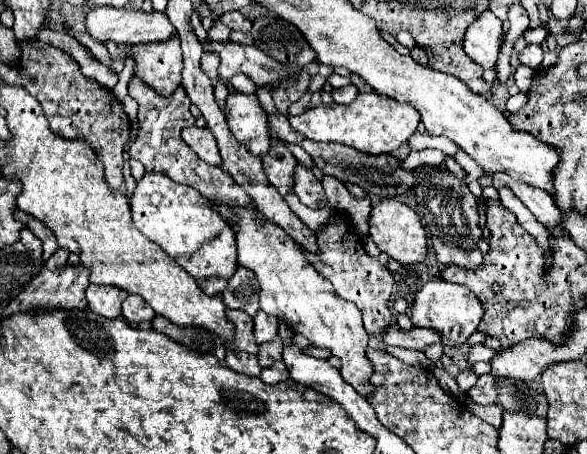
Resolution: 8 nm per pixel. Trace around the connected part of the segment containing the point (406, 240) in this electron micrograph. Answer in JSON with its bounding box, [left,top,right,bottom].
[369,198,427,264]

